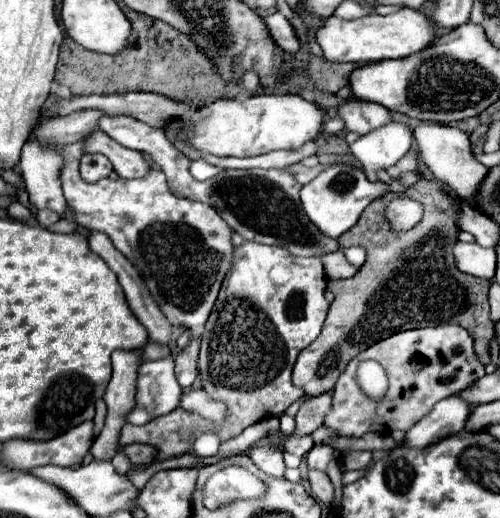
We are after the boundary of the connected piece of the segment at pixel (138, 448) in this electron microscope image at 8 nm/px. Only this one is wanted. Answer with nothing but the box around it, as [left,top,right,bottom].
[123,444,155,464]

